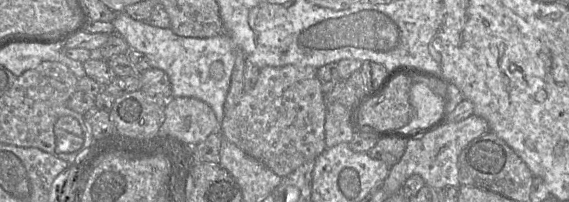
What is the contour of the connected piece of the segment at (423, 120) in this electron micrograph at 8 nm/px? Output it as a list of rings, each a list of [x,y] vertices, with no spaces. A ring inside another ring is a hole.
[[[425,83],[412,84],[410,102],[414,109],[414,116],[406,126],[397,128],[399,133],[410,134],[418,129],[426,128],[441,114],[441,96]]]

